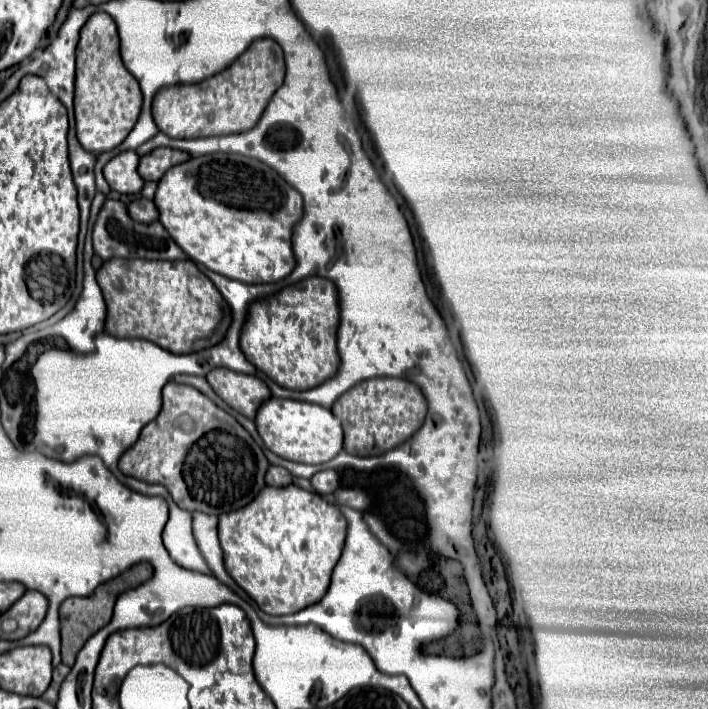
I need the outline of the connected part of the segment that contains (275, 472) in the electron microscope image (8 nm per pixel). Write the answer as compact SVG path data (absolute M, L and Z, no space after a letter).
M270 466L266 472L268 486L288 486L292 482L292 474L282 466Z

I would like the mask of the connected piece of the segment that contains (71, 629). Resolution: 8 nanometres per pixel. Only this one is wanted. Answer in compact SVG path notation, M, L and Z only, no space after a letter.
M136 564L132 568L128 568L126 572L122 572L120 576L100 584L92 596L88 598L68 598L62 602L60 606L60 626L62 626L62 662L66 666L72 666L74 660L76 660L76 654L78 650L84 646L84 642L96 634L102 626L106 626L112 618L112 608L114 608L114 600L130 590L130 588L136 588L138 584L146 582L148 578L152 576L152 566L150 564Z

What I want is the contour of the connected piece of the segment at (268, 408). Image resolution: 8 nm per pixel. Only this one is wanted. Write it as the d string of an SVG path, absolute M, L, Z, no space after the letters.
M268 398L256 412L256 430L264 440L266 448L278 454L280 458L302 462L302 464L324 464L332 460L342 450L342 426L332 416L328 408L318 404Z

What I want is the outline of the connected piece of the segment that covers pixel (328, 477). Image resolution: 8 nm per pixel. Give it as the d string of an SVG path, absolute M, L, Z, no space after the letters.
M324 470L324 472L316 472L312 478L310 478L310 484L312 488L318 492L318 494L332 494L334 488L338 488L338 474L334 470Z

